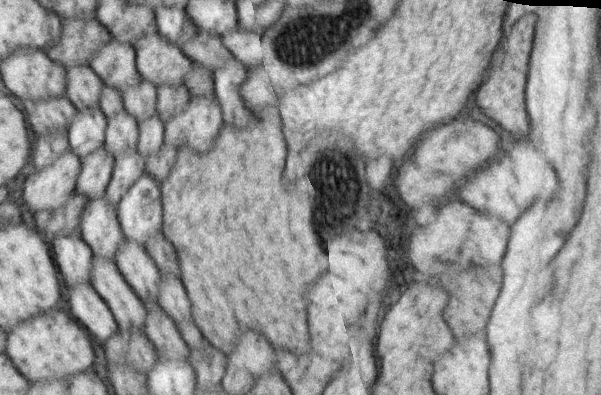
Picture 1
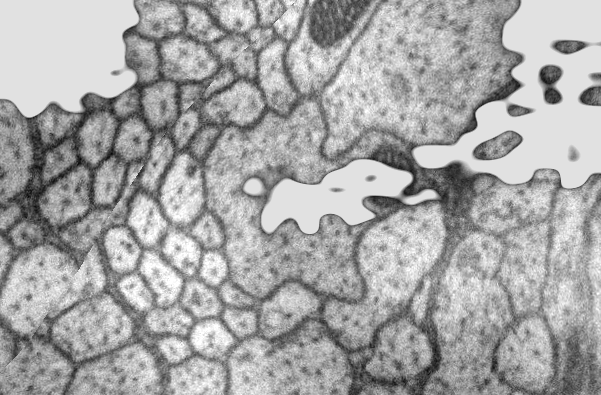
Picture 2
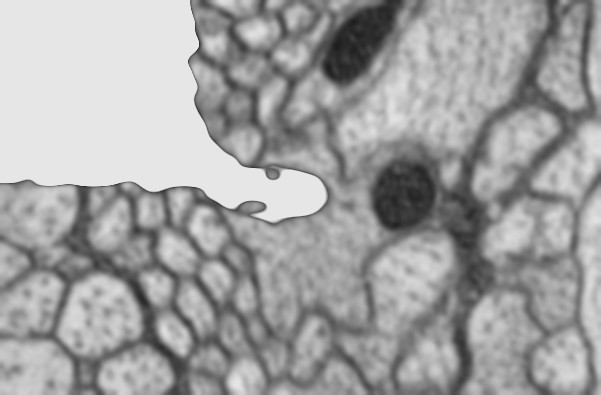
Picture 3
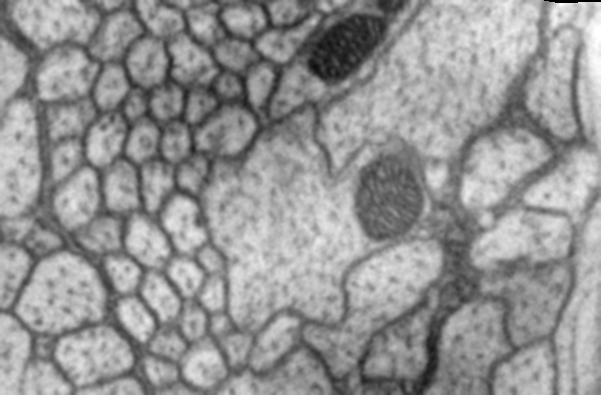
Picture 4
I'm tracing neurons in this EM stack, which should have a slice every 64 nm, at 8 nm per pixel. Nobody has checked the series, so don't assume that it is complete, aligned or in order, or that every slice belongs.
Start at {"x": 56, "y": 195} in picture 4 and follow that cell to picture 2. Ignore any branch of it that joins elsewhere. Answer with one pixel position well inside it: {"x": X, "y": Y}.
{"x": 67, "y": 200}

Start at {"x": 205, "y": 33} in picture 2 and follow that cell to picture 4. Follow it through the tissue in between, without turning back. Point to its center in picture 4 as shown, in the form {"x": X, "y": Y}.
{"x": 203, "y": 23}

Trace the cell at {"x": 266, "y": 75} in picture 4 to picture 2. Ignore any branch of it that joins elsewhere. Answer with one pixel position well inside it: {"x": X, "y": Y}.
{"x": 279, "y": 94}

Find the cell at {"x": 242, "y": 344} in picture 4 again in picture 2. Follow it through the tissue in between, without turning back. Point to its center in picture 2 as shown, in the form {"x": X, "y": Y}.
{"x": 241, "y": 323}

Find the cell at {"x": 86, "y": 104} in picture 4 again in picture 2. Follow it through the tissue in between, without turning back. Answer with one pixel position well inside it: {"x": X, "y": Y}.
{"x": 56, "y": 118}

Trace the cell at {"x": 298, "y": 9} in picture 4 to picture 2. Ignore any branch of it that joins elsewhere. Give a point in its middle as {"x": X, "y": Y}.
{"x": 269, "y": 8}

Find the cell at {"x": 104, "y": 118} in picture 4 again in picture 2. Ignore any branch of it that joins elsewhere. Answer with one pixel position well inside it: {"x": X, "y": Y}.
{"x": 95, "y": 137}

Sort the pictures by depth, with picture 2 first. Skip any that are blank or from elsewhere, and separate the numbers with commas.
2, 1, 3, 4

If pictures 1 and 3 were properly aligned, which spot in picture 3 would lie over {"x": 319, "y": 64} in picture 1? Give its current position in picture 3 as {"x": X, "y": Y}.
{"x": 372, "y": 67}

